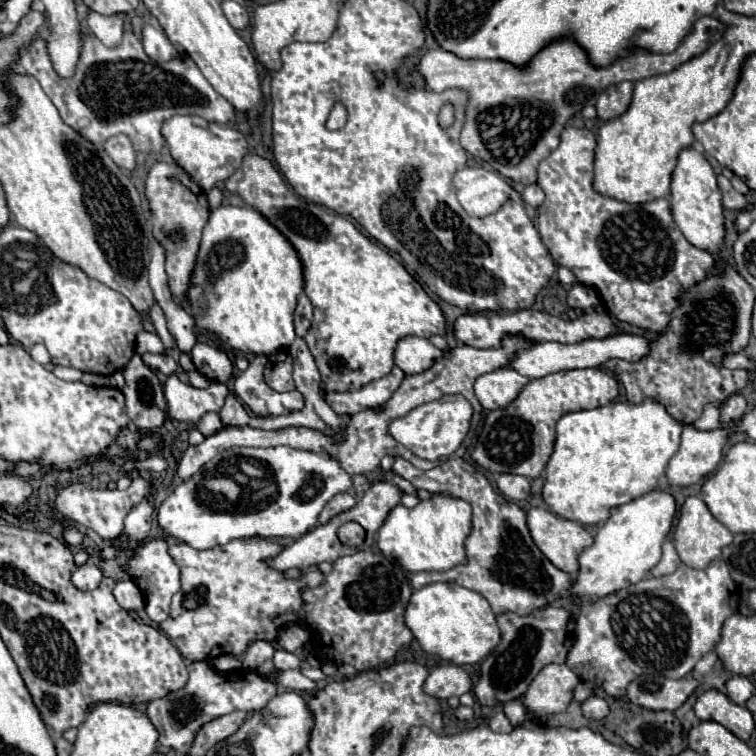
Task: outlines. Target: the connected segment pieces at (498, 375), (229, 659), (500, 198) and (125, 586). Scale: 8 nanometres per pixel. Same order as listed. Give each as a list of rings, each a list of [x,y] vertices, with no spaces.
[[[498,368],[490,374],[482,374],[480,378],[476,378],[474,392],[484,408],[496,410],[506,408],[528,382],[530,380],[526,376],[514,372],[512,368]]]
[[[224,654],[224,656],[218,656],[212,660],[212,666],[218,670],[218,672],[230,672],[230,670],[238,670],[242,664],[238,658],[230,656],[230,654]]]
[[[466,166],[456,172],[454,188],[462,208],[470,216],[488,216],[494,214],[512,192],[512,186],[492,170],[482,166]]]
[[[132,580],[116,582],[114,598],[124,610],[142,610],[144,608],[144,596],[142,596],[140,588]]]

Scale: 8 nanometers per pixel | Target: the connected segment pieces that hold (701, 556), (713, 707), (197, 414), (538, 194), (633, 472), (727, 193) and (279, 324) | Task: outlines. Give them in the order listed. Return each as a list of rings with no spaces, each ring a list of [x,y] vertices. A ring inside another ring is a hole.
[[[690,496],[680,508],[680,520],[672,534],[672,544],[680,556],[680,560],[690,568],[708,568],[716,558],[720,558],[722,548],[726,548],[732,542],[732,532],[720,524],[708,510],[702,498]]]
[[[718,690],[704,692],[696,704],[694,712],[700,720],[714,720],[728,728],[732,734],[736,734],[740,740],[748,740],[754,730],[754,718],[748,708],[732,704],[724,694]]]
[[[176,374],[166,380],[166,414],[172,420],[196,426],[206,412],[220,412],[222,400],[228,396],[228,388],[222,382],[212,382],[200,390],[186,382],[180,382]]]
[[[528,184],[524,188],[524,192],[522,192],[522,198],[524,198],[526,204],[538,208],[544,202],[544,192],[542,192],[542,188],[538,184]]]
[[[644,400],[640,404],[612,402],[594,410],[580,410],[564,414],[556,424],[556,444],[554,452],[546,464],[546,478],[542,488],[542,498],[548,508],[566,520],[580,522],[584,526],[606,522],[610,518],[610,508],[626,504],[646,492],[650,492],[658,478],[666,472],[670,458],[680,446],[682,424],[676,422],[662,404],[654,400]]]
[[[722,174],[718,176],[718,186],[720,186],[720,190],[722,190],[722,204],[724,204],[724,208],[728,208],[728,210],[744,210],[746,208],[746,198],[740,194],[740,192],[736,192],[734,188],[732,188],[732,184],[730,184],[730,180],[726,180]]]
[[[250,206],[210,210],[186,292],[198,328],[214,332],[234,350],[272,356],[296,338],[292,316],[302,288],[302,262],[296,250],[262,214]]]

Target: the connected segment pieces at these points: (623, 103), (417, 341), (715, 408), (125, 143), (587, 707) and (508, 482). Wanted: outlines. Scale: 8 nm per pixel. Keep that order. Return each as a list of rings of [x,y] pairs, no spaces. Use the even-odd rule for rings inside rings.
[[[632,82],[612,84],[610,88],[606,88],[606,92],[602,92],[602,96],[596,102],[598,118],[600,120],[610,120],[610,118],[616,118],[616,116],[624,114],[626,108],[630,106],[632,90],[634,90]]]
[[[406,336],[396,346],[394,362],[404,374],[418,374],[428,370],[440,356],[442,350],[430,344],[426,338]]]
[[[714,402],[714,404],[708,404],[702,412],[702,416],[694,422],[696,428],[700,430],[712,430],[712,428],[718,428],[720,426],[720,410],[722,410],[722,404],[720,402]]]
[[[118,134],[118,136],[112,136],[110,140],[106,140],[104,148],[120,168],[124,168],[124,170],[136,168],[136,152],[124,134]]]
[[[590,696],[586,702],[582,702],[582,712],[586,718],[602,720],[608,714],[608,702],[600,696]]]
[[[500,474],[496,480],[498,490],[506,500],[524,500],[530,494],[530,480],[518,474]]]

